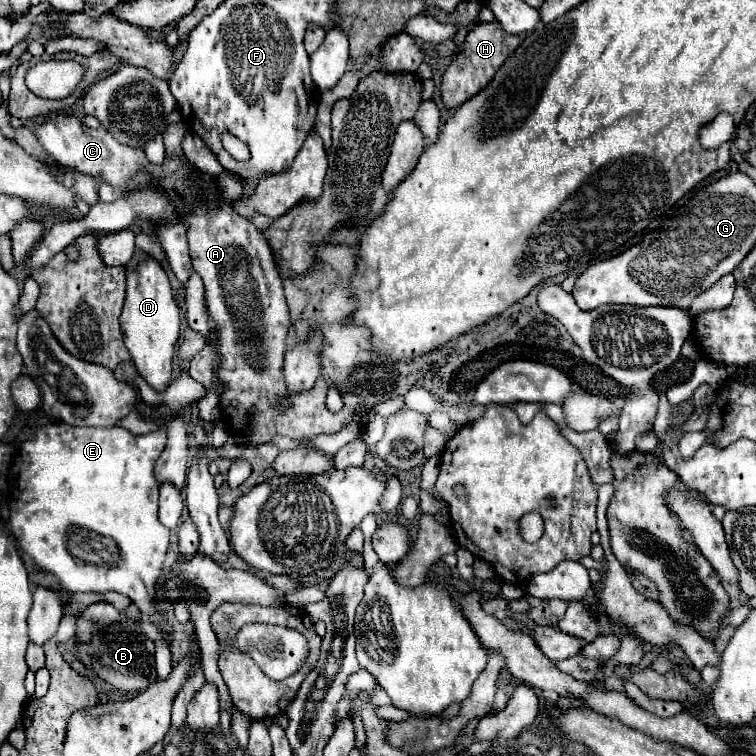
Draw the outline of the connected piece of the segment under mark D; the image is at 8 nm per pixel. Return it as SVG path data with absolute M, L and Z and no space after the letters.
M147 258L133 272L127 272L127 298L121 314L123 338L137 366L137 372L155 392L163 392L171 382L175 344L179 340L179 324L179 308L173 300L169 278L157 264L157 260Z

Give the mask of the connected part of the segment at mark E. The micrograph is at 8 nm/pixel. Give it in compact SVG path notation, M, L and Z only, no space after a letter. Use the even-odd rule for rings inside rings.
M53 422L53 424L47 424L43 428L39 428L33 438L29 438L27 442L21 444L19 448L19 456L15 460L15 466L13 466L13 484L11 484L11 504L9 504L9 528L13 530L13 536L17 538L19 546L21 546L21 552L25 556L29 556L29 560L33 562L33 566L37 566L41 572L45 574L51 574L57 578L59 582L59 590L45 590L41 586L35 586L33 590L33 608L29 612L29 640L35 642L35 644L45 644L49 638L55 636L57 632L57 626L63 618L63 606L61 600L65 594L75 594L75 592L109 592L109 590L115 590L115 592L121 592L125 594L127 598L131 598L141 612L149 614L151 616L151 622L165 634L167 640L171 640L171 636L167 634L167 628L161 624L161 616L155 612L153 608L153 600L155 600L155 586L157 586L157 580L161 578L161 568L163 568L163 562L165 562L165 554L167 554L167 548L169 548L169 530L159 522L159 484L155 480L155 474L153 474L153 466L157 462L157 458L161 456L165 448L165 430L159 428L155 432L147 432L147 434L133 434L129 430L123 430L123 428L87 428L87 426L71 426L71 424L63 424L63 422ZM89 534L99 534L99 536L111 536L115 542L89 542Z

